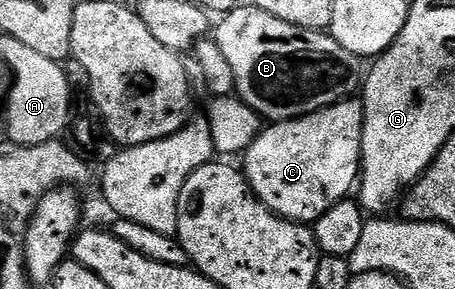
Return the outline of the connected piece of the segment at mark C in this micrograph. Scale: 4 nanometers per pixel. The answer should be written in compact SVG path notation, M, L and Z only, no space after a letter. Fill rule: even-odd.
M349 97L297 119L273 122L265 126L249 145L242 159L248 184L251 185L257 199L267 205L275 215L282 219L290 219L293 223L312 225L318 217L322 217L322 213L326 213L326 209L330 209L335 203L341 203L353 194L362 175L360 154L364 132L364 108L354 100L355 98Z

